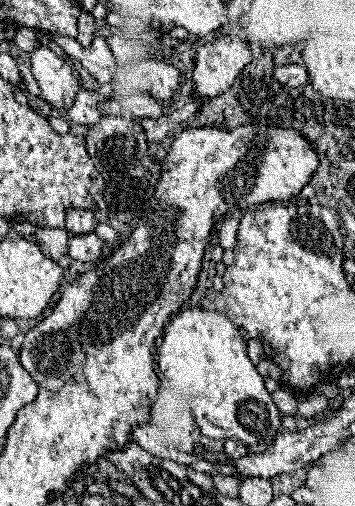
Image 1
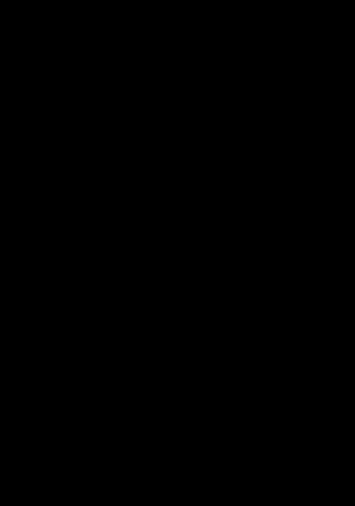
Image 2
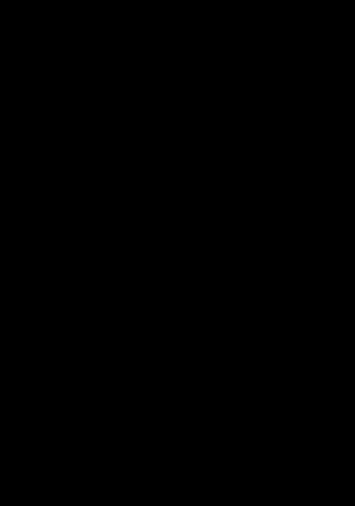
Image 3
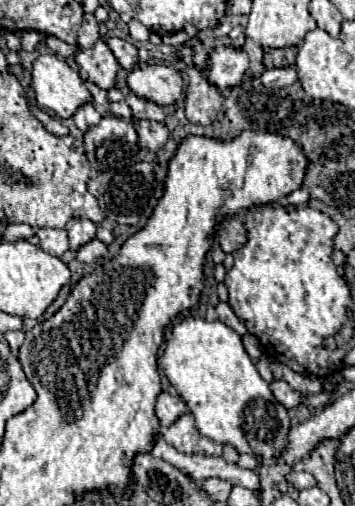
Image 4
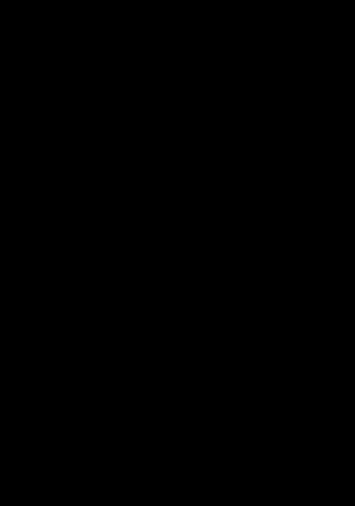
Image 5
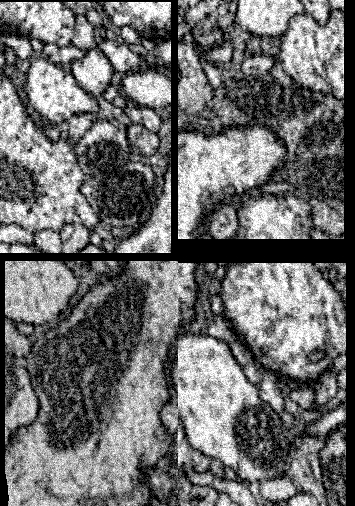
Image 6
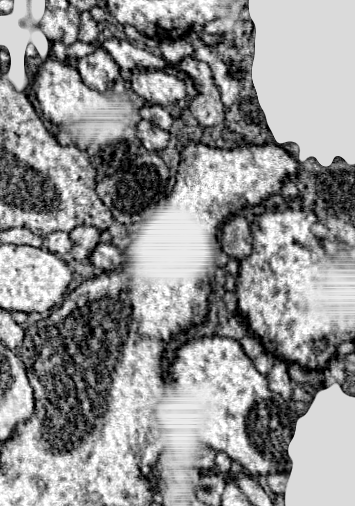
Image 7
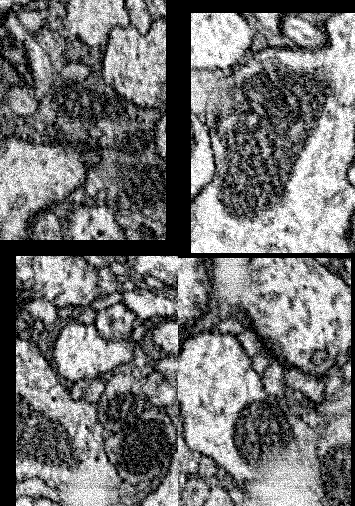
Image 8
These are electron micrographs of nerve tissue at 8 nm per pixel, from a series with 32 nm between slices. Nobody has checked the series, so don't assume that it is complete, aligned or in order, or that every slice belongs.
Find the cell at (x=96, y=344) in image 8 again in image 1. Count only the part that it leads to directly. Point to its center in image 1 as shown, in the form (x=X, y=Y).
(x=59, y=87)

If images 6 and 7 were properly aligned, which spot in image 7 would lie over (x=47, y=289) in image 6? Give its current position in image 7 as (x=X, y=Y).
(x=39, y=280)

